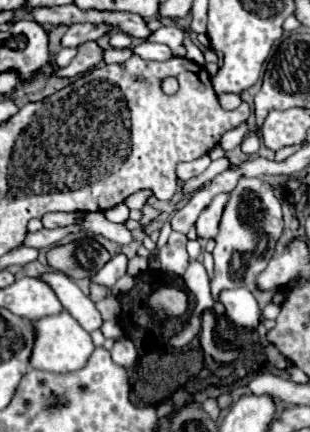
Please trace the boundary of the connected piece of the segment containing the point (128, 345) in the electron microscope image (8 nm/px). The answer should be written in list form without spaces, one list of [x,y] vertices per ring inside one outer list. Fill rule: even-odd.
[[[129,339],[117,341],[115,347],[111,349],[111,357],[113,357],[113,363],[121,365],[123,369],[131,369],[135,365],[135,359],[137,359],[133,341],[129,341]]]

